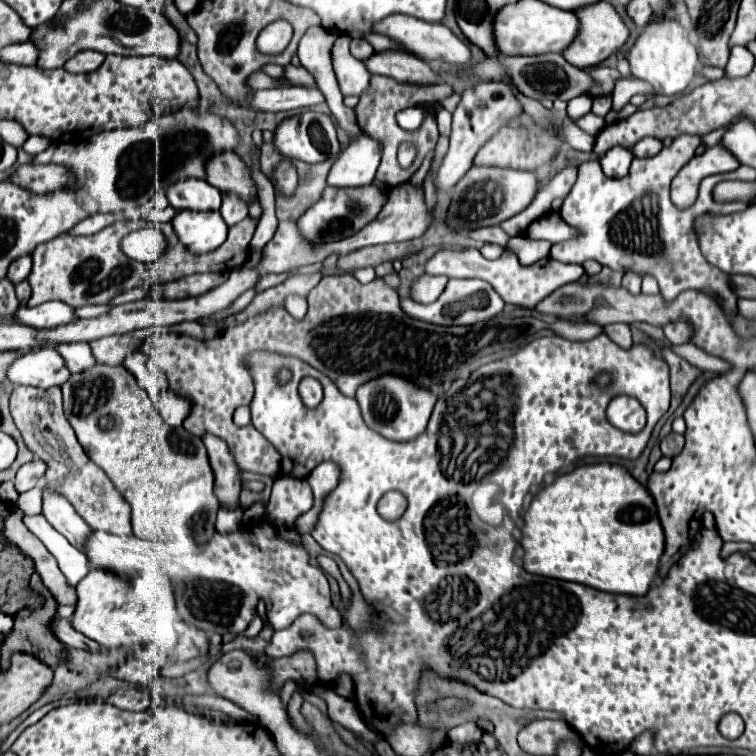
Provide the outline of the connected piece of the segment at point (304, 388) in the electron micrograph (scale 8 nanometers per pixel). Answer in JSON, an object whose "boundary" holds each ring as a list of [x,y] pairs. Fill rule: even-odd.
{"boundary":[[[303,378],[299,384],[299,394],[309,408],[315,408],[323,400],[323,388],[313,378]]]}

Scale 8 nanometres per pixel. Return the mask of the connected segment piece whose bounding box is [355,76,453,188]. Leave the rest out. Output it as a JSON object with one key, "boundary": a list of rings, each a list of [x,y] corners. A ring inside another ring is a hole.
{"boundary":[[[373,76],[373,80],[369,82],[369,92],[365,92],[365,96],[359,100],[359,104],[355,108],[355,114],[357,114],[359,128],[363,132],[367,132],[369,136],[377,138],[383,144],[383,158],[381,158],[381,164],[379,164],[375,180],[379,180],[387,188],[393,188],[393,186],[409,182],[411,176],[419,170],[419,166],[425,160],[425,156],[435,148],[437,138],[439,138],[437,120],[435,120],[433,112],[427,114],[427,118],[423,120],[421,128],[417,128],[417,130],[399,128],[397,122],[395,122],[395,114],[399,110],[403,110],[403,108],[409,108],[409,106],[423,106],[423,104],[429,104],[429,102],[441,102],[451,92],[453,92],[451,86],[445,84],[445,82],[437,82],[437,84],[429,86],[429,88],[409,88],[409,84],[397,84],[397,80],[389,80],[385,76]],[[401,142],[413,142],[417,146],[417,158],[413,162],[413,166],[407,168],[407,170],[397,164],[397,148],[399,148]]]}

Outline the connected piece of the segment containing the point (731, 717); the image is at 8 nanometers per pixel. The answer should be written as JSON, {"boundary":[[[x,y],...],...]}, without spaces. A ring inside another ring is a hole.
{"boundary":[[[727,714],[719,722],[719,732],[730,740],[738,738],[743,732],[743,720],[737,714]]]}

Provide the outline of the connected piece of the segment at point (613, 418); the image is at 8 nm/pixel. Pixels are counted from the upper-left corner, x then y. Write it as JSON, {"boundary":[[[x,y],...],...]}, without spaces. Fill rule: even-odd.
{"boundary":[[[615,396],[607,408],[607,420],[623,432],[641,432],[645,426],[645,408],[637,398]]]}

